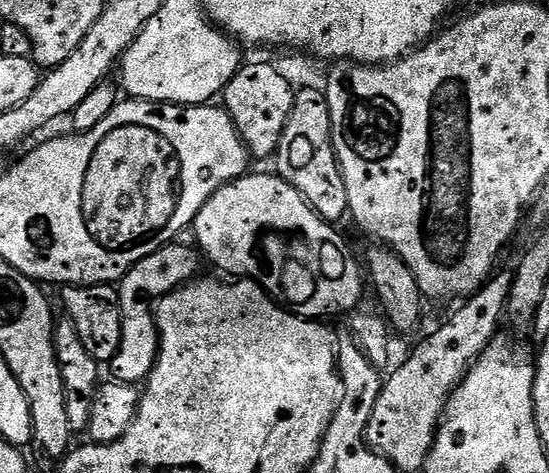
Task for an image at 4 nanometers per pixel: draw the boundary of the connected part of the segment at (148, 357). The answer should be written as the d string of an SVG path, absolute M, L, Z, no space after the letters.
M186 243L163 245L152 255L140 259L129 269L120 282L120 307L122 308L122 334L120 351L112 362L113 380L129 385L145 382L158 362L158 327L155 321L155 302L199 276L199 254Z

